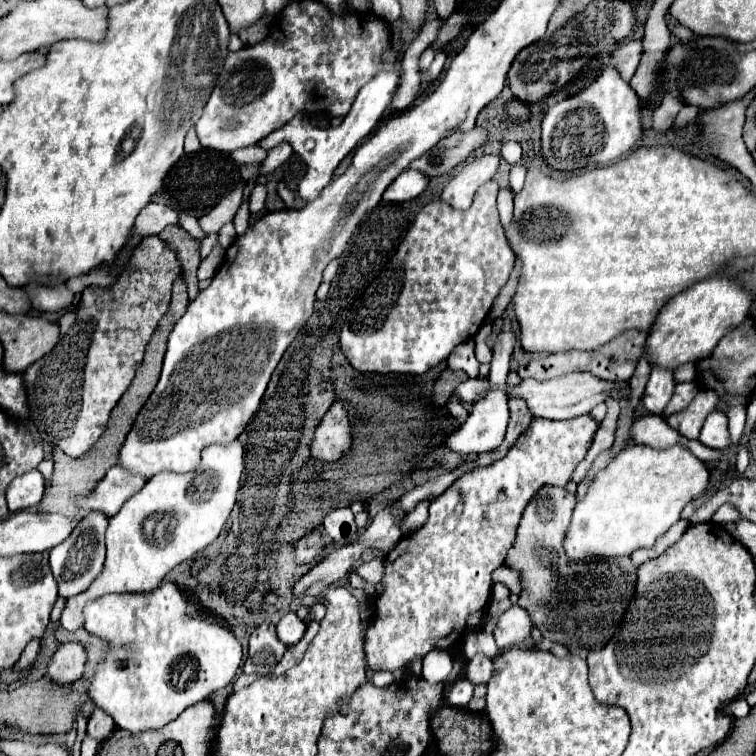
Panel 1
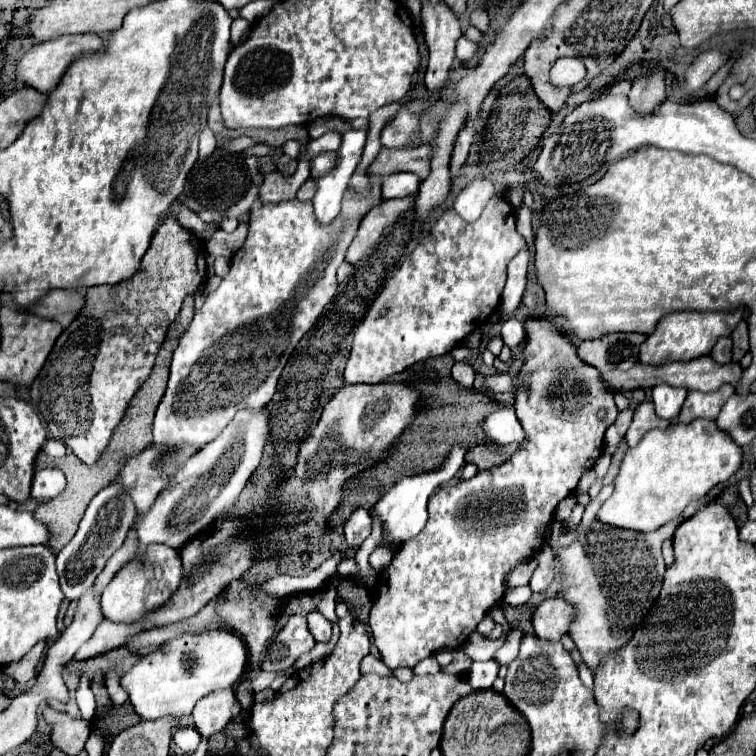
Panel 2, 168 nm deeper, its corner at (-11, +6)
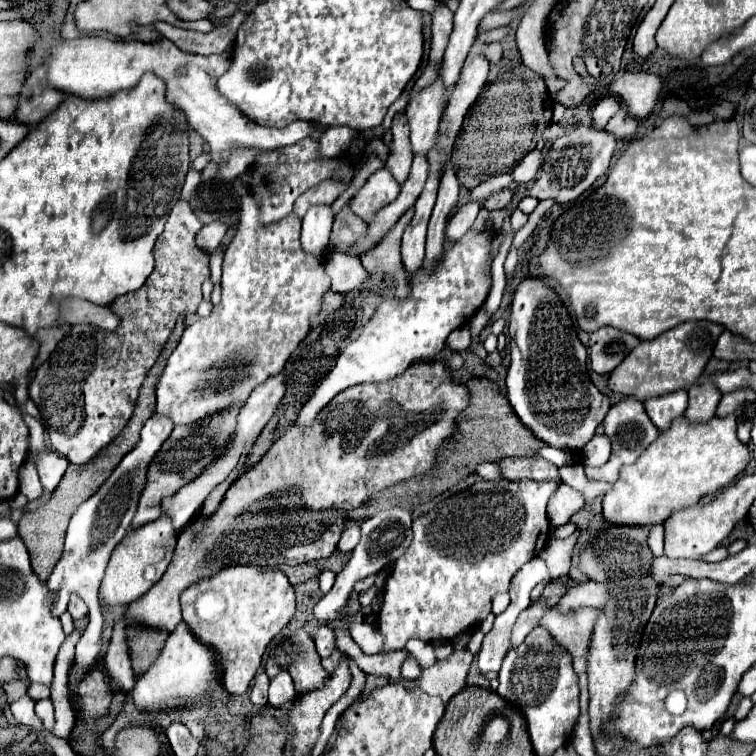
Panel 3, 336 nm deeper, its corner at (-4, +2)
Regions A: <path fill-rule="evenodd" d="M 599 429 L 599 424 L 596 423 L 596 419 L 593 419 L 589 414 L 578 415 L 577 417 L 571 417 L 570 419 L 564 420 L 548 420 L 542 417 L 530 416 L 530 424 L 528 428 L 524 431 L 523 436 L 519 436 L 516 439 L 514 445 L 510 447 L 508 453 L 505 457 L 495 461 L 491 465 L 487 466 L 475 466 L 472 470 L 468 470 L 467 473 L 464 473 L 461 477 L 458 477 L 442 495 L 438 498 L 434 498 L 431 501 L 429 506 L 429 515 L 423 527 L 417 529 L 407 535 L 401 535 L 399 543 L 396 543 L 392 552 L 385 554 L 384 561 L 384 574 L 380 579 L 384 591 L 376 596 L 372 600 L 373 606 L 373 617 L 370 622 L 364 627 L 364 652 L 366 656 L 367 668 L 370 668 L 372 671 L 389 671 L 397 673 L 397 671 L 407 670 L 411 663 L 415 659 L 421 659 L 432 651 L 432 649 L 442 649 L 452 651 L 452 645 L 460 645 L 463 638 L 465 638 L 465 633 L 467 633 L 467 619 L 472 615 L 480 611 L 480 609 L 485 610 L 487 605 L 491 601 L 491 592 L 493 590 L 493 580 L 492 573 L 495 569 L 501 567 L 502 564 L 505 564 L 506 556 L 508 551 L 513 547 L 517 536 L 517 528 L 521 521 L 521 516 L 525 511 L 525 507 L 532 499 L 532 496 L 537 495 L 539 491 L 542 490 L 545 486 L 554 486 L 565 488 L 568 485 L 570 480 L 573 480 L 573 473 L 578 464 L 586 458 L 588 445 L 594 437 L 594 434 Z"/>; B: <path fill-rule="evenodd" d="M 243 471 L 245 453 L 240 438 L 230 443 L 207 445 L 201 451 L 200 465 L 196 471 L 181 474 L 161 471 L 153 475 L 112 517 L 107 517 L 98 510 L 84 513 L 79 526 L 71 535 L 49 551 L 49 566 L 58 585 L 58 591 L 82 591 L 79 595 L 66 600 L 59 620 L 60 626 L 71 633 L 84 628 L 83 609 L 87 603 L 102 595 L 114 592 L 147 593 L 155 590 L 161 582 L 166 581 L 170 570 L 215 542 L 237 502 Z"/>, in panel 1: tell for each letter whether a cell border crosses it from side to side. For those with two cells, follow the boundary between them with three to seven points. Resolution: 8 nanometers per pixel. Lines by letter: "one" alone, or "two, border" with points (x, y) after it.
A: one
B: two, border (109, 517), (104, 533), (105, 554), (103, 565), (90, 585), (82, 591)

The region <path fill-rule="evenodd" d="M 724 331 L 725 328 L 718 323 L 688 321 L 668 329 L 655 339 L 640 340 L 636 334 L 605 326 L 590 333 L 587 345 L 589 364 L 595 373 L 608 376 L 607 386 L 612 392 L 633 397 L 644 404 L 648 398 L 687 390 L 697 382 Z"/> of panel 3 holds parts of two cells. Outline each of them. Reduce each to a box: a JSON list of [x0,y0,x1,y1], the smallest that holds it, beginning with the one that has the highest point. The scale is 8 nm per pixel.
[[607,321,725,404],[587,326,641,376]]

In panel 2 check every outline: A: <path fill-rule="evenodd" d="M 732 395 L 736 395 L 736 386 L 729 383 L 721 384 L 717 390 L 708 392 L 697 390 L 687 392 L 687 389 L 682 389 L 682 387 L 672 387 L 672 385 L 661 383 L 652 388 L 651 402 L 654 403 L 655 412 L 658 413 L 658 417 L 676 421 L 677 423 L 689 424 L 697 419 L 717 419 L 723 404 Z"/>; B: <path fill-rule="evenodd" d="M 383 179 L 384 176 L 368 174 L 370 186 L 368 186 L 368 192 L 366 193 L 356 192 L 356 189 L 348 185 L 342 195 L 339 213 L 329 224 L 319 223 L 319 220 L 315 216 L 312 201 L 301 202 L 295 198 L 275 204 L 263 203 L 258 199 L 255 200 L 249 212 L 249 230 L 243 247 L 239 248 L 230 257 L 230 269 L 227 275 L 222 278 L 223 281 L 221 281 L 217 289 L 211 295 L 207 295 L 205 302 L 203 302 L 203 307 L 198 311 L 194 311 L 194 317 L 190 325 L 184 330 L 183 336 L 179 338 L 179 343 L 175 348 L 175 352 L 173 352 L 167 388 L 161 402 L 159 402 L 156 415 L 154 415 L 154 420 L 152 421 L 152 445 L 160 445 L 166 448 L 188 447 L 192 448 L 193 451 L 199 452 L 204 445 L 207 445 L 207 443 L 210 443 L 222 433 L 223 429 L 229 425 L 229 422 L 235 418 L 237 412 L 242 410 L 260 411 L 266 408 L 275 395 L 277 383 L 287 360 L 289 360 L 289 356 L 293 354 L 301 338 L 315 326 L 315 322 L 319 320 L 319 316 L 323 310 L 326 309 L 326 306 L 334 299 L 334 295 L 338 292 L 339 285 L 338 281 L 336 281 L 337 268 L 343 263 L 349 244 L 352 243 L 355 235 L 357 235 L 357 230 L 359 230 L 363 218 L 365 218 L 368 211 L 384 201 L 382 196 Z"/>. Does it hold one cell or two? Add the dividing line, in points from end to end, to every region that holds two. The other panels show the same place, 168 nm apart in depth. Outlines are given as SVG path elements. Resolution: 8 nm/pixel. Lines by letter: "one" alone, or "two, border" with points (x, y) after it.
A: two, border (688, 392), (681, 406), (675, 420)
B: one

